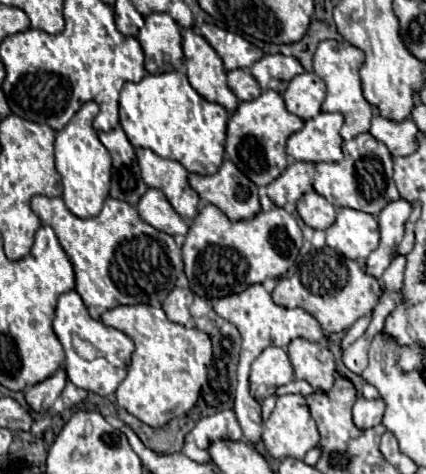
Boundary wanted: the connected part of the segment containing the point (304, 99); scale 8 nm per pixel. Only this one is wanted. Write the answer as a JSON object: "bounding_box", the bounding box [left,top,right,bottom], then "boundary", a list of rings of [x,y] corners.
{"bounding_box":[282,72,326,120],"boundary":[[[304,72],[290,80],[282,98],[288,112],[302,120],[310,120],[320,114],[320,106],[326,98],[326,86],[314,72]]]}

